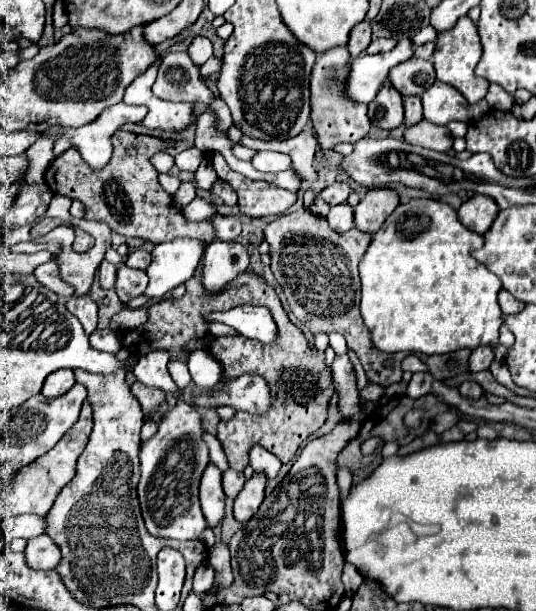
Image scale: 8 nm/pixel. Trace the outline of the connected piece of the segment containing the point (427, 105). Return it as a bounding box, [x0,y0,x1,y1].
[422,81,490,126]

